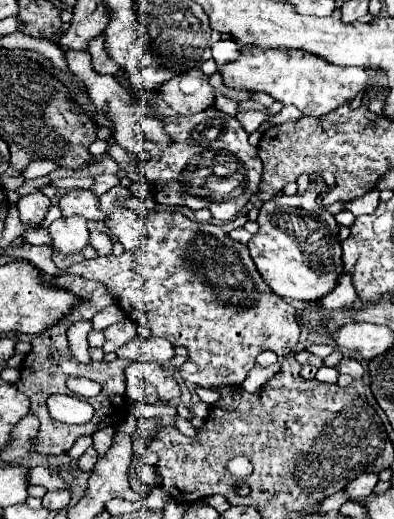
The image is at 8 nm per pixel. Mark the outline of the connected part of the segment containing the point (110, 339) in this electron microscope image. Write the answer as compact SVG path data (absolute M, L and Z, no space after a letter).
M129 319L123 321L123 323L117 323L117 325L109 325L107 329L103 329L103 335L105 335L103 351L105 353L117 351L121 345L131 341L135 337L135 333L137 333L137 325Z

